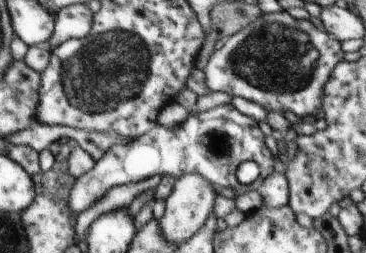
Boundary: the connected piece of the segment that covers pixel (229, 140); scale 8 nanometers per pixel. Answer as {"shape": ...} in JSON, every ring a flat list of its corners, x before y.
{"shape":[[230,103,216,106,203,113,192,112,174,130,168,130,165,126,156,123,152,130,127,144,123,144,122,139,114,142,102,158,95,162,94,168,88,174,76,179,68,205,78,216,94,202,98,202,110,188,123,184,136,184,156,175,171,175,177,179,184,174,200,174,210,184,232,188,240,195,246,187,238,181,235,171,242,162,252,160,260,168,258,181,253,182,251,188,256,188,264,178,274,172,274,157,264,138,258,122,239,112]]}

